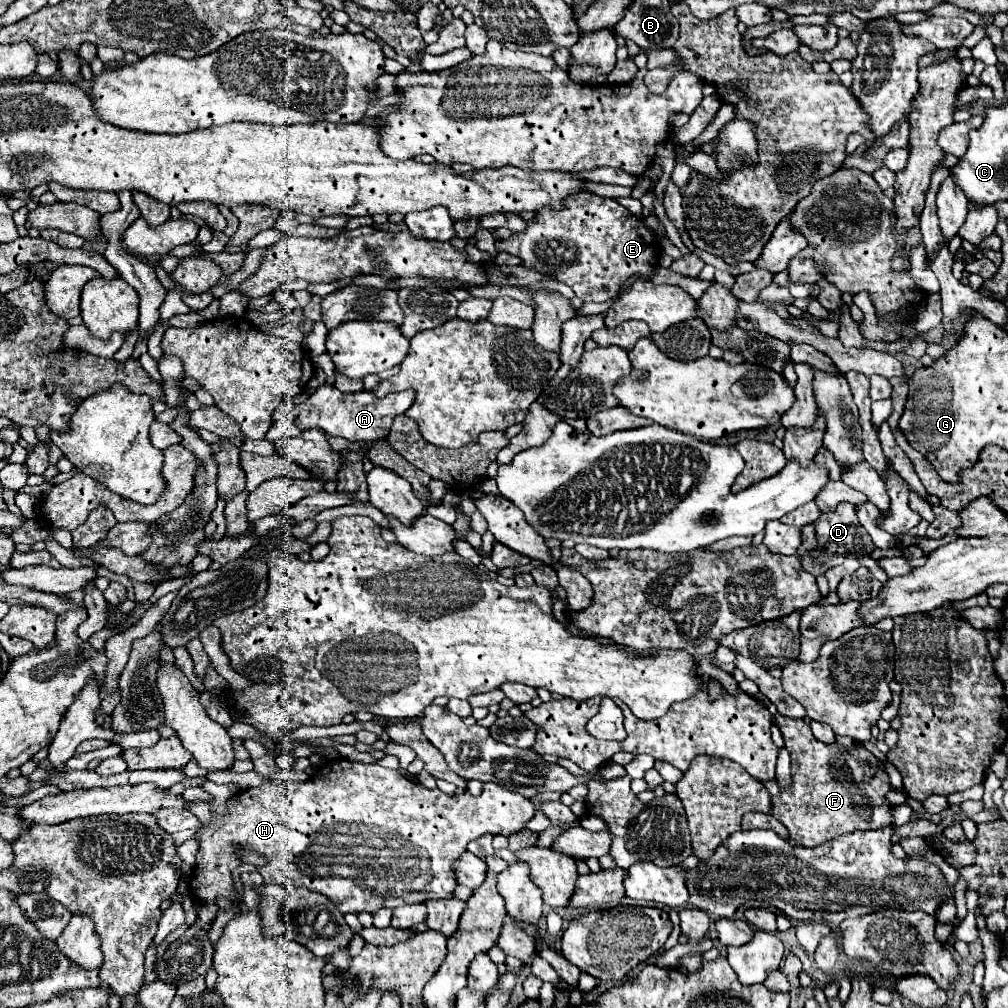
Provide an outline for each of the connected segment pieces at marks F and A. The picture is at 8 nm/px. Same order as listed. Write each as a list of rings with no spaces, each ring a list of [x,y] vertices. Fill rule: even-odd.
[[[776,715],[774,723],[782,731],[784,745],[792,757],[792,789],[778,797],[772,797],[772,815],[788,827],[790,839],[796,841],[796,845],[818,847],[820,843],[836,839],[840,835],[848,835],[856,829],[892,825],[890,803],[884,797],[890,791],[888,775],[882,769],[880,761],[864,745],[856,745],[852,751],[846,751],[838,743],[824,745],[812,735],[804,719],[782,719],[782,715]]]
[[[334,385],[318,387],[304,403],[292,409],[292,417],[298,417],[298,429],[312,429],[320,427],[324,433],[334,437],[344,437],[348,441],[376,441],[384,439],[392,427],[396,415],[404,413],[414,403],[412,389],[402,393],[390,393],[384,399],[378,399],[372,391],[356,391],[356,393],[342,393]]]

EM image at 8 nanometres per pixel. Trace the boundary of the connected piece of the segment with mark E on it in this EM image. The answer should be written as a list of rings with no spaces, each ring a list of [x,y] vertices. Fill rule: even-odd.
[[[580,193],[576,199],[568,199],[568,207],[564,211],[538,211],[536,221],[528,223],[526,231],[514,233],[510,239],[496,239],[496,251],[506,251],[524,261],[524,267],[532,267],[540,273],[552,275],[558,281],[572,287],[576,297],[584,303],[588,301],[608,301],[618,295],[620,285],[630,275],[652,275],[652,263],[660,257],[660,245],[656,237],[644,227],[640,217],[634,217],[628,209],[624,209],[616,199],[600,197],[594,193]]]

